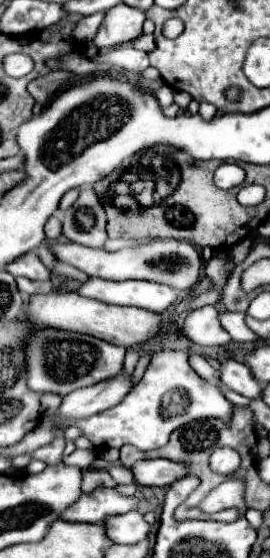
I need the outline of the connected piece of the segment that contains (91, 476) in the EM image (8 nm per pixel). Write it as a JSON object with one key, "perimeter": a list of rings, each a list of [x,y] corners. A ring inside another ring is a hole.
{"perimeter":[[[85,469],[83,471],[83,487],[85,491],[93,491],[95,487],[115,487],[115,481],[111,479],[111,475],[107,471],[99,471],[99,469]]]}

